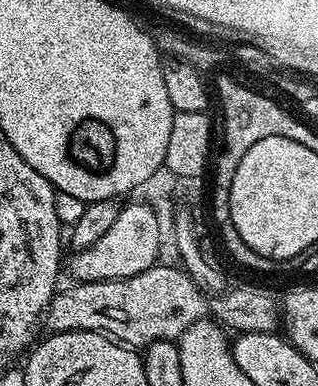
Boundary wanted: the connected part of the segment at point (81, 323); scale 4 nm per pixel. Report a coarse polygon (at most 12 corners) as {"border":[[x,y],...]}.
{"border":[[180,266],[74,282],[49,333],[99,331],[134,349],[208,315],[233,333],[278,330],[253,283],[208,299]]}

